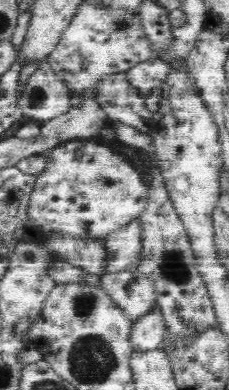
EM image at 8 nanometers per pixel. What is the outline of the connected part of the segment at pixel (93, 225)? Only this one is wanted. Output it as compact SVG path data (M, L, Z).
M73 139L64 143L60 143L59 146L54 146L52 149L46 150L43 153L46 158L46 167L38 173L37 182L34 184L34 191L31 193L31 206L29 208L29 216L31 220L47 234L49 230L53 232L61 232L61 235L75 236L81 239L103 239L108 237L109 234L113 233L115 230L121 229L123 226L129 225L129 222L137 221L139 215L144 212L147 206L149 193L148 186L143 182L143 176L137 172L135 167L130 161L125 161L119 154L113 152L111 148L104 145L102 141L97 141L96 139Z

